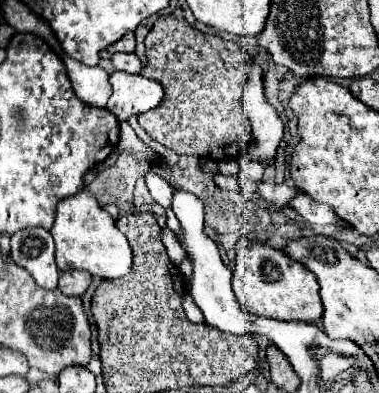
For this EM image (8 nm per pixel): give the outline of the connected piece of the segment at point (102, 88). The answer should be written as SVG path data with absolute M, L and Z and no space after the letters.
M63 55L63 63L65 63L67 75L73 83L75 95L83 103L91 103L95 107L105 107L111 97L109 73L101 67L89 67L89 65L75 61L67 55Z

